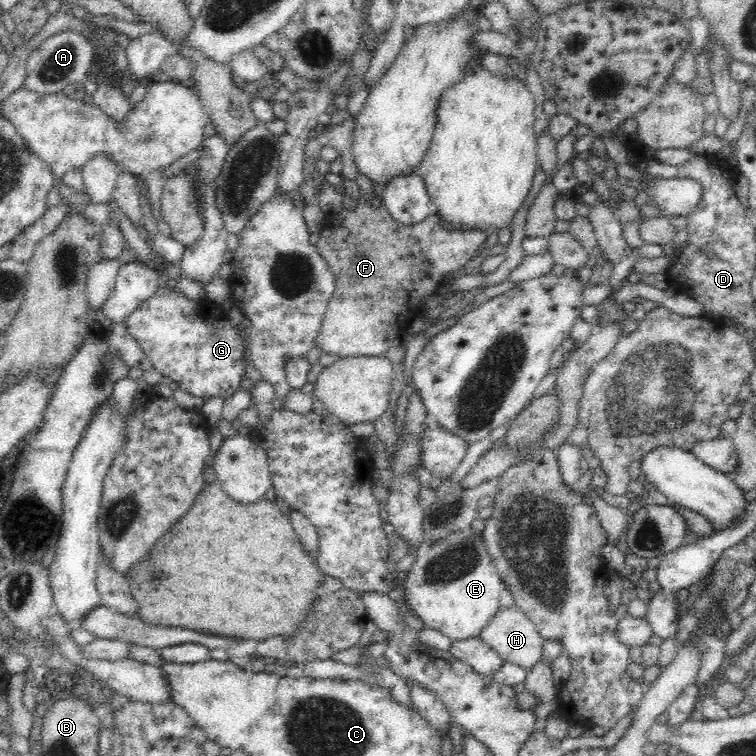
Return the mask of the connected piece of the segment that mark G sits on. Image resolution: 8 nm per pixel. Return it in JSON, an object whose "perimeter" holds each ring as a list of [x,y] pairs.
{"perimeter":[[[164,286],[154,297],[142,302],[125,325],[131,338],[150,359],[157,378],[174,381],[179,388],[204,401],[218,396],[226,401],[242,388],[244,364],[250,360],[250,329],[233,324],[222,305],[208,300],[190,301],[177,288]]]}

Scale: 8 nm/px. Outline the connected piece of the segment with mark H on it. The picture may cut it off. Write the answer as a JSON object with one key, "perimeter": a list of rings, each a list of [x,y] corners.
{"perimeter":[[[516,605],[500,608],[479,637],[504,660],[530,670],[542,656],[542,642],[534,623]]]}

